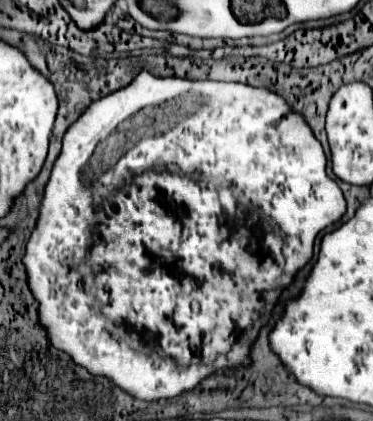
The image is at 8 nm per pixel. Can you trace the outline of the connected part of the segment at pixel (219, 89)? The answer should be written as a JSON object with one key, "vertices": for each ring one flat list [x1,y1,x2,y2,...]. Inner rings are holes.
{"vertices":[[147,70,139,72,131,84,125,88,119,88,117,92,111,92,109,96,103,96,101,100,93,100,89,108,69,126,69,130,63,136,63,148,53,164,51,178,45,186,43,200,39,206,39,218,35,224,35,230,27,242,25,250,25,270,29,274,29,290,33,292,33,298,37,300,37,314,41,320,41,326,47,330,47,340,55,348,63,350,71,356,71,360,85,368,87,372,93,372,95,376,105,376,113,380,123,392,129,392,137,400,153,402,161,398,173,398,187,390,193,390,199,386,201,380,205,380,209,374,215,374,217,370,227,368,241,368,245,366,245,360,249,360,249,348,259,336,259,330,267,324,281,292,293,282,295,274,311,260,313,256,313,242,321,230,335,224,345,214,345,198,341,188,335,180,327,176,327,160,321,148,321,142,313,136,313,130,309,128,307,120,289,108,285,104,285,98,277,96,277,92,271,92,269,88,257,88,241,82,213,82,213,80,189,80,189,78,157,78,149,74],[143,108,151,108,151,120,129,120,133,114,137,114],[123,124,127,126,127,138,129,136,145,136,145,140,135,142,127,154,121,154,121,158,115,164,109,164,105,172,97,176,97,180,87,182,85,170,95,170,91,166,91,160,95,156,95,150,105,140,119,140,115,138,119,128],[99,182,115,182,117,186,111,188,111,194,101,196,93,200,93,186],[291,240,291,250,299,250,295,254,295,268,285,268,285,244],[117,322,129,328,131,332,137,332,141,336,141,342,145,344,147,352,141,352,139,348,131,348,129,344,121,342,117,336]]}

